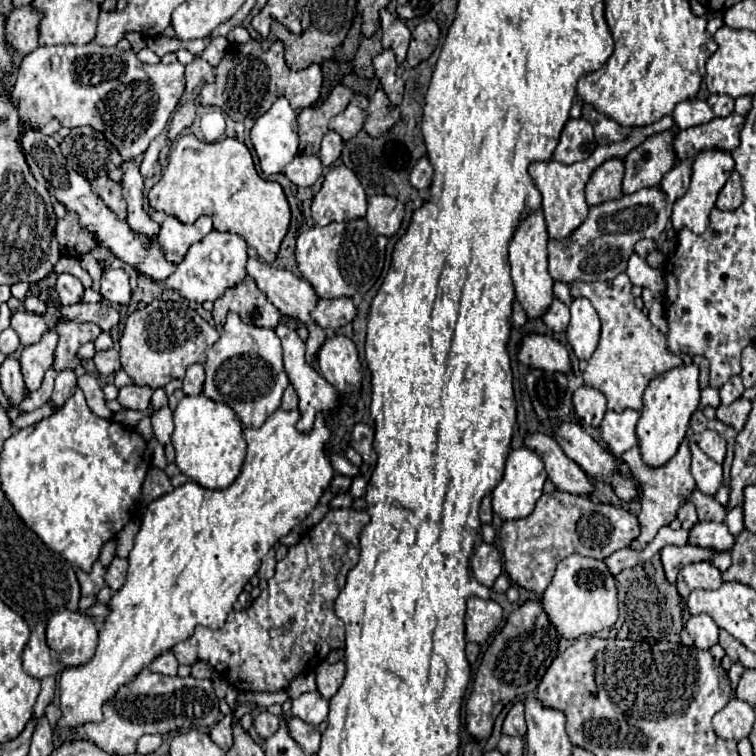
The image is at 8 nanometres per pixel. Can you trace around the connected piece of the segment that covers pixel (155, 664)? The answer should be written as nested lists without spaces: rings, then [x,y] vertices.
[[[165,652],[161,654],[159,658],[155,658],[151,664],[149,664],[149,670],[151,672],[157,672],[157,674],[167,674],[167,676],[175,676],[177,674],[177,658],[173,656],[173,652]]]

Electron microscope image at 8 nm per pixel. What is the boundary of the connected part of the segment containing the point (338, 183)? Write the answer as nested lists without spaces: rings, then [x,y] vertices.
[[[335,166],[325,174],[319,192],[313,196],[313,220],[319,226],[331,222],[365,218],[367,196],[359,178],[347,166]]]

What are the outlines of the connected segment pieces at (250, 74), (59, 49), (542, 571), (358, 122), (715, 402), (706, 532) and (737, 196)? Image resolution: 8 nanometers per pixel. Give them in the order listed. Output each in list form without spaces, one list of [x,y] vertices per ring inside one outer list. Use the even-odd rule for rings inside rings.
[[[257,40],[235,44],[233,48],[239,48],[239,52],[229,50],[215,68],[215,82],[203,86],[201,90],[203,106],[219,106],[229,114],[229,118],[243,122],[245,118],[255,120],[263,116],[279,96],[285,96],[295,110],[309,108],[311,104],[317,102],[321,94],[319,64],[311,64],[309,68],[299,72],[291,72],[285,64],[285,50],[281,40],[275,40],[269,48],[263,48]]]
[[[89,42],[83,46],[41,46],[29,52],[17,68],[17,80],[11,94],[17,100],[17,110],[23,122],[39,128],[55,118],[65,128],[91,126],[103,132],[103,136],[119,150],[121,160],[135,160],[149,148],[151,140],[165,130],[171,112],[183,96],[183,90],[185,76],[181,62],[143,64],[137,60],[133,50],[123,52],[119,48],[105,48]]]
[[[555,490],[543,494],[537,500],[535,510],[527,518],[505,520],[499,530],[499,546],[505,560],[505,572],[509,580],[525,590],[541,596],[549,586],[557,562],[571,554],[581,554],[597,560],[605,560],[615,550],[629,546],[639,536],[639,522],[623,508],[601,504],[595,498],[575,496]]]
[[[355,94],[349,106],[331,120],[329,130],[337,132],[343,140],[351,140],[363,128],[367,106],[369,106],[369,100],[361,94]]]
[[[705,388],[703,392],[701,392],[701,408],[705,408],[705,406],[719,406],[721,404],[721,400],[719,400],[719,392],[715,390],[715,388]]]
[[[699,522],[691,528],[689,542],[713,552],[729,552],[735,546],[735,536],[727,530],[725,522]]]
[[[731,172],[729,180],[725,182],[725,186],[721,188],[719,192],[719,198],[717,198],[717,208],[719,210],[735,210],[739,208],[743,202],[743,188],[741,188],[741,178],[739,178],[739,172]]]

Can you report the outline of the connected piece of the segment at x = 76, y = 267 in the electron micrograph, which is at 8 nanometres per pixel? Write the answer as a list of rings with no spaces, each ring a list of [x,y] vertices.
[[[62,255],[58,262],[53,267],[51,273],[56,273],[57,275],[62,273],[70,273],[77,276],[82,282],[85,289],[91,288],[92,278],[81,266],[77,258]]]

